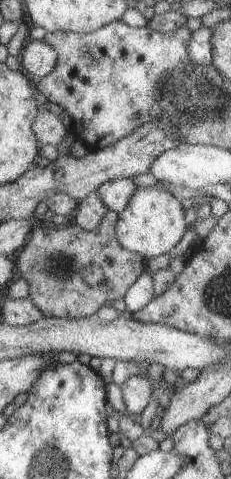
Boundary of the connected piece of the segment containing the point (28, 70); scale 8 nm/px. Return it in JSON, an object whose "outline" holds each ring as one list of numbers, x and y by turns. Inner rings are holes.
{"outline":[[27,39,19,53,19,68,29,80,36,82,47,75,56,62,56,51,43,40]]}

